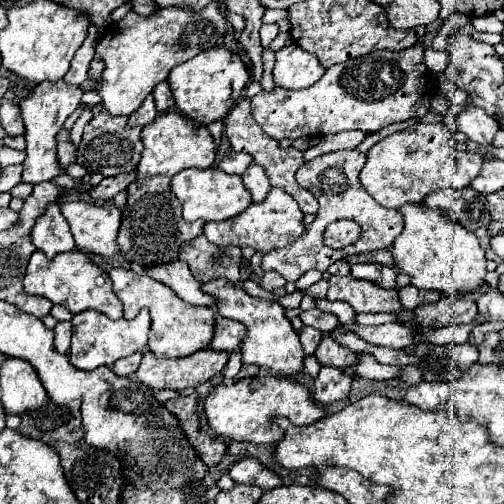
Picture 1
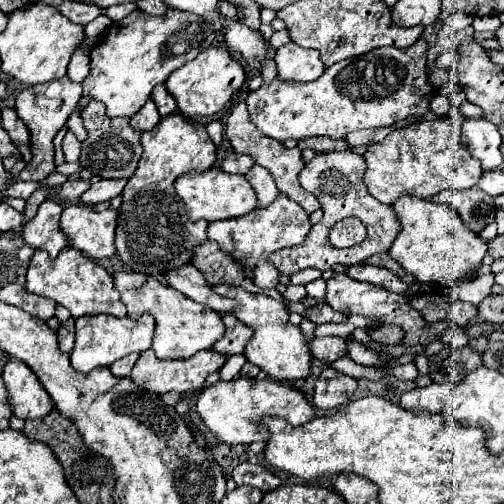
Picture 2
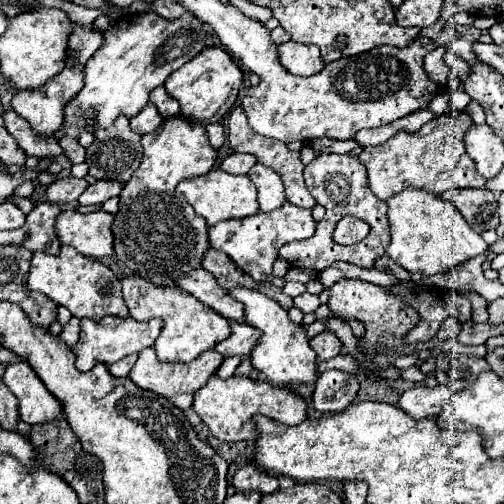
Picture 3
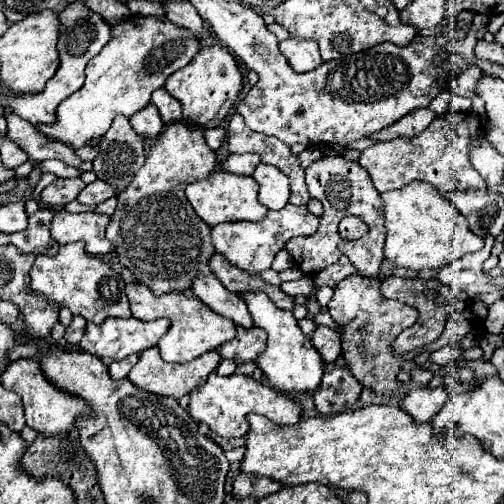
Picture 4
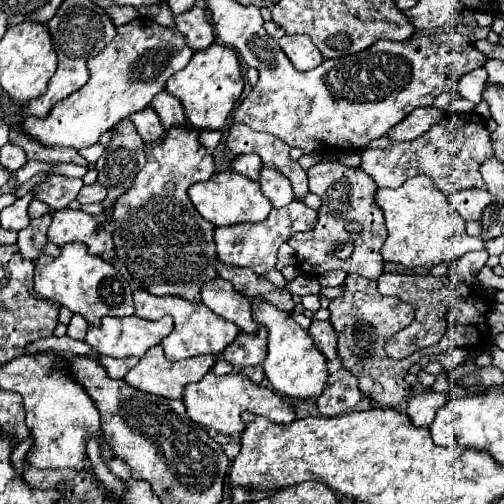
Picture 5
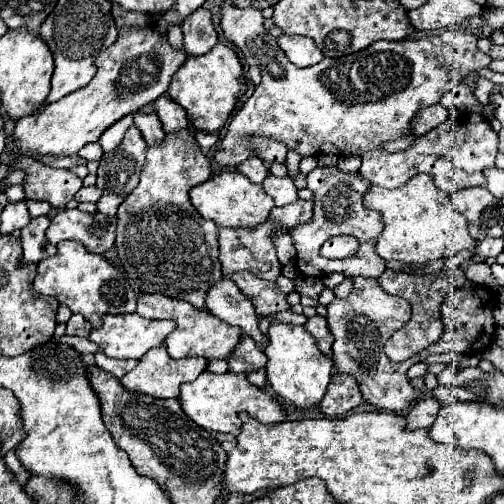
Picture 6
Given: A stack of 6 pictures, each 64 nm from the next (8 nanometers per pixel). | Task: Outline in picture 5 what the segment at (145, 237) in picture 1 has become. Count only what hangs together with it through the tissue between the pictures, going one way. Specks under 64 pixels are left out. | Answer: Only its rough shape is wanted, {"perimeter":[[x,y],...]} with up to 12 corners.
{"perimeter":[[132,114],[146,166],[114,204],[116,256],[156,296],[218,276],[186,190],[214,174],[192,126]]}

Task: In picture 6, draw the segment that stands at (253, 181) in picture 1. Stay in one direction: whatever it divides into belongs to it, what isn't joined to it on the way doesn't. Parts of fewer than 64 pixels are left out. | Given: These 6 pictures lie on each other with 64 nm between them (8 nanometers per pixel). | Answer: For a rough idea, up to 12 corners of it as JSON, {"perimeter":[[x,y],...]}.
{"perimeter":[[268,172],[262,186],[276,206],[298,198],[292,180]]}

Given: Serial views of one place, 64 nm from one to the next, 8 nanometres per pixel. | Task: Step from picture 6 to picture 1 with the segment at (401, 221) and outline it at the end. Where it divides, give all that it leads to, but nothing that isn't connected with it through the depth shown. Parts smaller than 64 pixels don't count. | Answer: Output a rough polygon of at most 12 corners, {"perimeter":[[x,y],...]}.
{"perimeter":[[404,204],[392,246],[414,288],[460,296],[486,282],[474,232]]}

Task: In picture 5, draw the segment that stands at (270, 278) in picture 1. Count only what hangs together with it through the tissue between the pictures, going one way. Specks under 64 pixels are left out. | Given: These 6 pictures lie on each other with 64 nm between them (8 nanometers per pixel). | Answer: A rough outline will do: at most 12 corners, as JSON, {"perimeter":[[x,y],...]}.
{"perimeter":[[294,200],[260,224],[214,228],[218,258],[274,268],[296,228],[312,230],[316,210]]}

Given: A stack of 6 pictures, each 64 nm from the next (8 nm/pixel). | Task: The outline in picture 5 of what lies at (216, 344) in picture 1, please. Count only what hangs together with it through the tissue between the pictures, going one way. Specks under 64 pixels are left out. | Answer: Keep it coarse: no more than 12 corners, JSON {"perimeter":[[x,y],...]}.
{"perimeter":[[240,332],[222,352],[236,370],[262,364],[268,334]]}

